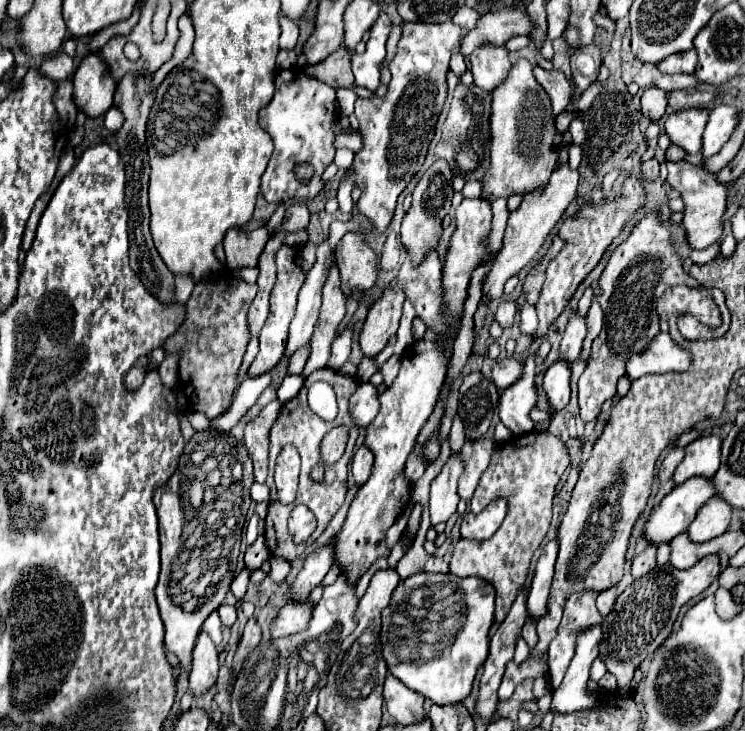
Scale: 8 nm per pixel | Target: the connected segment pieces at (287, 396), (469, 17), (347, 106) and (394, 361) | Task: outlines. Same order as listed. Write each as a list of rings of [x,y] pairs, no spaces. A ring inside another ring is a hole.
[[[287,374],[283,378],[283,382],[279,386],[279,392],[277,392],[281,404],[287,404],[289,400],[293,400],[299,394],[299,390],[303,388],[303,380],[305,380],[303,374]]]
[[[463,6],[463,8],[459,8],[457,14],[453,16],[453,22],[459,24],[461,28],[465,28],[465,30],[471,30],[471,28],[477,26],[479,18],[481,18],[481,14],[479,14],[477,10],[473,10],[473,8],[469,8],[469,6]]]
[[[337,88],[337,106],[342,116],[349,117],[354,112],[355,101],[357,95],[351,88]]]
[[[391,356],[385,364],[383,364],[383,368],[381,368],[381,374],[383,374],[383,378],[385,378],[385,386],[389,388],[391,384],[393,384],[393,380],[397,378],[397,372],[399,372],[399,356]]]

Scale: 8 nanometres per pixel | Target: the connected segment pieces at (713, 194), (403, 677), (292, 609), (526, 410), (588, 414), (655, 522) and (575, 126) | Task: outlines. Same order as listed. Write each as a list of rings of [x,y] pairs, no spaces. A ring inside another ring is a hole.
[[[667,162],[667,184],[673,186],[675,190],[681,192],[681,198],[685,202],[685,216],[683,216],[683,226],[687,232],[687,240],[691,248],[703,250],[715,242],[719,242],[723,234],[723,214],[727,210],[727,194],[729,186],[721,184],[715,174],[703,170],[701,166],[693,166],[689,162]]]
[[[419,572],[401,580],[391,594],[389,606],[383,610],[381,644],[389,672],[399,678],[407,688],[433,700],[437,706],[463,702],[473,688],[477,670],[485,664],[489,654],[489,630],[493,626],[495,612],[495,588],[483,578],[457,578],[453,574],[429,574]],[[413,596],[425,596],[421,606],[413,606]]]
[[[309,598],[287,602],[285,606],[279,608],[275,620],[269,626],[271,638],[281,638],[281,636],[291,636],[291,634],[303,632],[309,626],[313,610],[315,610],[315,604]]]
[[[529,354],[525,360],[523,376],[517,384],[503,390],[499,398],[499,416],[501,422],[515,434],[527,434],[533,430],[531,410],[537,406],[537,388],[535,388],[535,357]]]
[[[649,210],[629,232],[629,238],[619,244],[599,278],[601,284],[601,308],[605,314],[603,330],[593,340],[587,368],[579,378],[579,408],[581,420],[593,422],[601,406],[607,398],[617,394],[617,382],[625,376],[625,366],[631,354],[645,350],[651,340],[659,334],[659,314],[657,314],[657,298],[669,286],[685,284],[691,288],[699,288],[699,284],[683,272],[681,256],[675,250],[669,228],[665,226],[659,210]]]
[[[689,478],[681,486],[675,486],[661,504],[649,516],[645,524],[645,538],[651,544],[673,540],[673,536],[685,532],[699,508],[705,506],[717,494],[711,478]]]
[[[575,116],[569,124],[569,134],[571,134],[571,142],[581,146],[585,142],[585,126],[583,126],[583,120],[579,116]]]

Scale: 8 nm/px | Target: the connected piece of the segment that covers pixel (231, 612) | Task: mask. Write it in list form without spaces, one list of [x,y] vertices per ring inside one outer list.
[[[221,606],[221,608],[219,608],[219,616],[221,616],[221,622],[223,622],[223,626],[231,628],[231,626],[235,624],[235,620],[237,620],[235,606]]]

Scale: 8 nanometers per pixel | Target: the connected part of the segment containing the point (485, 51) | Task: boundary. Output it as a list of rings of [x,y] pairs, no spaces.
[[[495,44],[477,46],[475,52],[471,52],[469,62],[471,62],[471,74],[475,78],[475,84],[487,92],[491,92],[505,78],[505,72],[511,64],[507,48]]]

